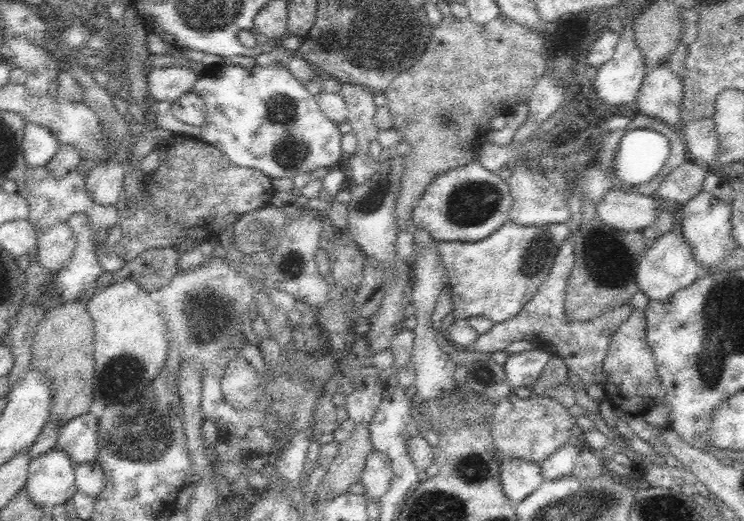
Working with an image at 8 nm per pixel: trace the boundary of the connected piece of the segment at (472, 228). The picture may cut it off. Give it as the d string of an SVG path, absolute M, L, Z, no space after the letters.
M472 160L459 168L452 168L444 172L426 188L424 195L418 200L410 220L411 228L418 228L431 234L429 240L434 241L457 241L458 243L471 243L482 240L486 236L496 232L500 226L509 220L509 212L513 199L507 180L501 178L498 172L492 172L484 168L478 160Z

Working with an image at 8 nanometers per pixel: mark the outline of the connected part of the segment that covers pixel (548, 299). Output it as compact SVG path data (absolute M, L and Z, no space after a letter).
M570 230L566 244L560 246L551 271L544 282L539 284L538 292L511 319L493 324L486 330L487 332L479 334L478 339L470 345L468 350L470 352L500 352L508 348L512 342L520 340L530 341L540 348L552 343L556 348L556 354L560 355L567 363L568 384L570 386L581 384L587 390L589 384L594 382L594 375L603 371L603 362L612 336L616 334L618 327L630 316L634 307L631 303L623 304L589 321L568 321L565 313L565 288L574 264L572 234L574 234L574 230Z

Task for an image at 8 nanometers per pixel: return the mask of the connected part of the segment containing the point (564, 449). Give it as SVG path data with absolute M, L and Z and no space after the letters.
M575 435L566 444L558 448L554 454L539 463L543 478L550 480L570 475L579 452L577 436Z

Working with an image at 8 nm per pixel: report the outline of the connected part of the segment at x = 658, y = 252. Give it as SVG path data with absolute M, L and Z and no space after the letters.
M666 232L655 238L649 245L642 260L639 262L636 280L639 290L642 290L649 300L666 300L682 288L701 277L709 276L708 269L700 266L694 258L692 247L684 235L676 232Z

